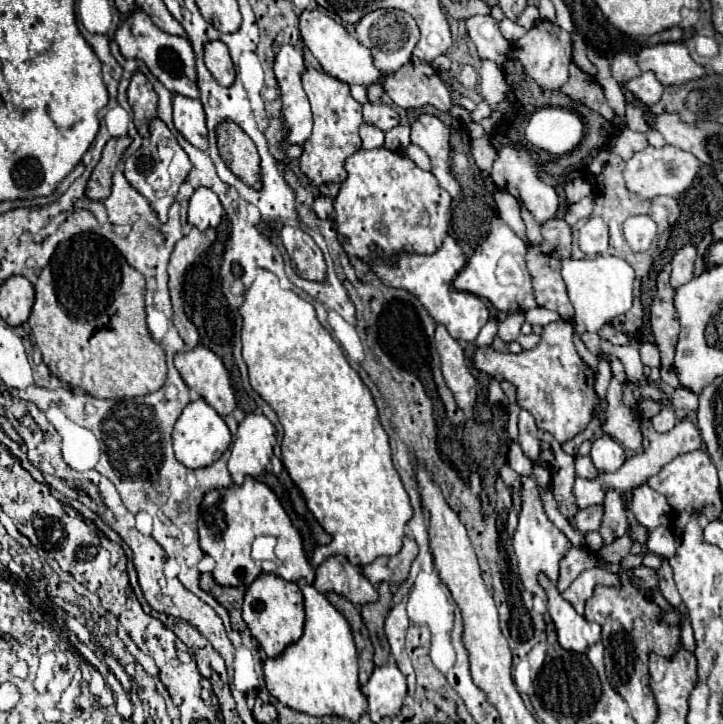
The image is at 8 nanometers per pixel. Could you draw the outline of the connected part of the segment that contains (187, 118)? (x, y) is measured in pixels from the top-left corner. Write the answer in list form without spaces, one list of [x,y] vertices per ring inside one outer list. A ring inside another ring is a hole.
[[[174,94],[174,126],[176,130],[196,148],[208,150],[206,140],[206,116],[198,98],[182,98],[182,94]]]

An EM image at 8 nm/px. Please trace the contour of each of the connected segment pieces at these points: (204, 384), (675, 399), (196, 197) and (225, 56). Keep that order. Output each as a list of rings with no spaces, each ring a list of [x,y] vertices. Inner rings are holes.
[[[196,346],[190,352],[176,354],[174,366],[182,374],[184,384],[198,392],[200,398],[206,398],[220,416],[234,412],[236,398],[230,386],[230,376],[222,360],[212,350]]]
[[[674,388],[670,400],[672,400],[672,406],[678,408],[680,412],[682,410],[684,412],[694,412],[698,408],[698,398],[690,390],[686,390],[686,388]]]
[[[198,188],[192,198],[190,198],[190,208],[188,208],[188,224],[198,228],[198,230],[208,230],[216,228],[222,220],[224,208],[218,200],[218,196],[210,188]]]
[[[220,40],[206,42],[204,64],[222,86],[230,86],[234,82],[232,60],[230,60],[230,54],[228,54],[228,48],[224,42],[220,42]]]

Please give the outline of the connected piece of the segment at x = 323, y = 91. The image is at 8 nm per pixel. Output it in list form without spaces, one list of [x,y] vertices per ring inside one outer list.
[[[312,66],[304,68],[302,86],[312,106],[314,130],[312,130],[312,136],[302,144],[300,170],[308,178],[308,182],[316,188],[330,182],[344,182],[346,180],[344,162],[350,154],[360,150],[360,142],[362,142],[358,136],[358,128],[362,124],[362,106],[352,98],[348,84]]]

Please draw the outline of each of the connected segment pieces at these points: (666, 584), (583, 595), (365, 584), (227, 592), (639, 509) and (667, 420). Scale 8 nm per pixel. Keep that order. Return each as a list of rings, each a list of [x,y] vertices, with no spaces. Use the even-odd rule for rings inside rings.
[[[664,562],[662,568],[660,568],[656,574],[658,574],[658,586],[660,586],[662,596],[664,596],[672,606],[678,606],[682,600],[680,600],[680,594],[678,594],[678,590],[676,590],[676,584],[674,584],[674,578],[672,578],[672,568],[668,566],[668,562]]]
[[[590,568],[584,570],[570,584],[570,588],[562,592],[562,598],[566,598],[566,602],[570,602],[574,610],[578,610],[578,614],[584,614],[584,606],[590,600],[590,594],[594,594],[596,586],[618,586],[618,582],[620,582],[618,574],[606,572],[602,568]]]
[[[342,554],[326,558],[316,568],[314,588],[322,594],[336,592],[356,606],[364,606],[378,600],[376,588],[362,576],[360,568],[342,558]]]
[[[202,574],[200,576],[200,586],[202,586],[204,592],[208,592],[218,604],[222,604],[228,610],[228,614],[232,618],[232,628],[238,630],[238,632],[244,632],[246,630],[246,624],[242,620],[244,586],[236,586],[236,588],[218,586],[210,574]]]
[[[644,484],[632,492],[630,510],[634,512],[636,520],[648,530],[670,524],[672,506],[666,502],[666,498],[662,494],[654,492],[648,484]]]
[[[662,408],[650,422],[652,422],[656,432],[668,432],[676,424],[676,414],[674,414],[672,408]]]

